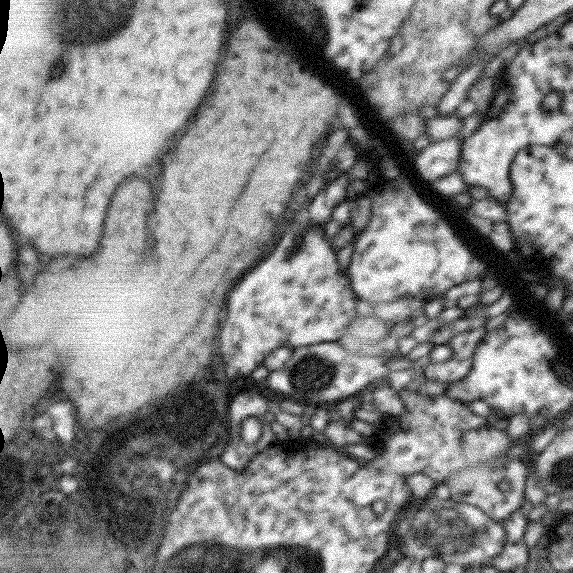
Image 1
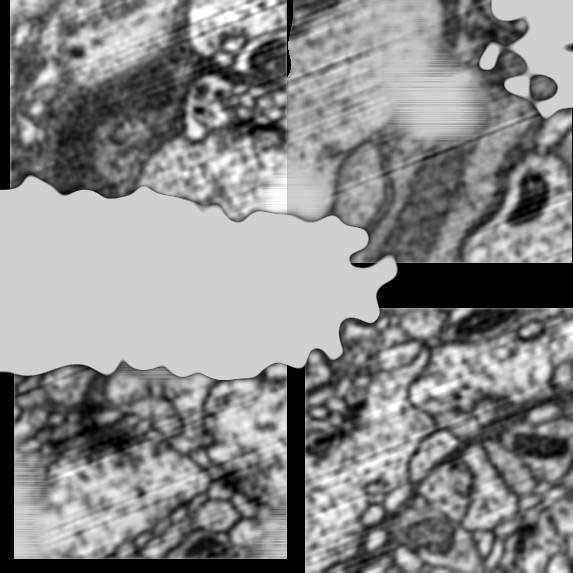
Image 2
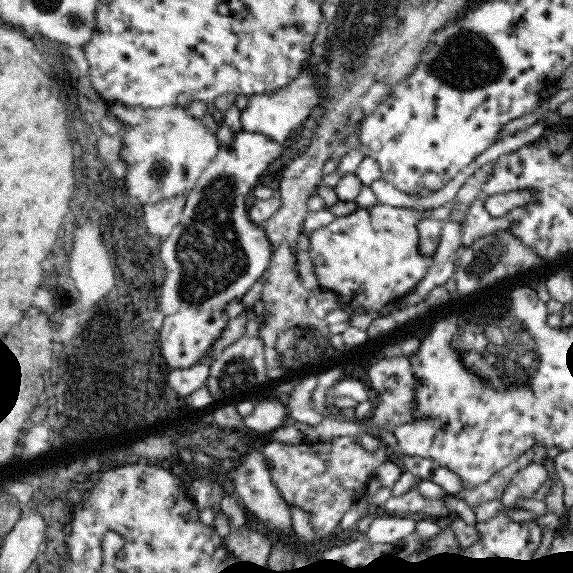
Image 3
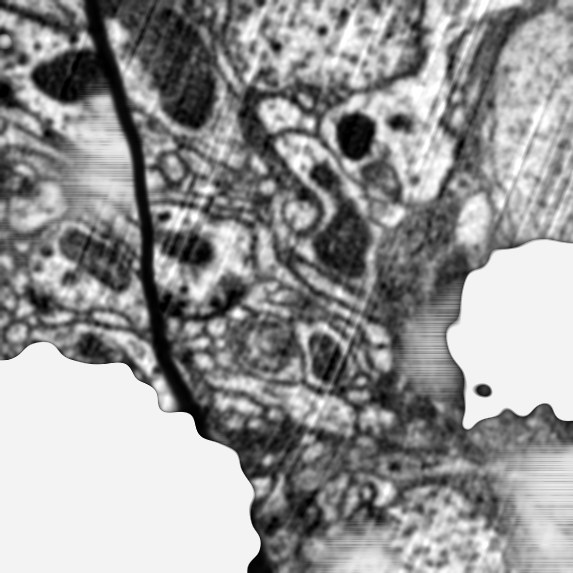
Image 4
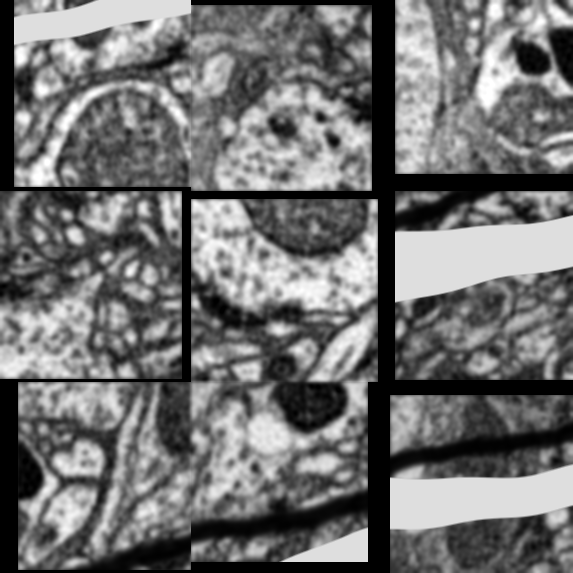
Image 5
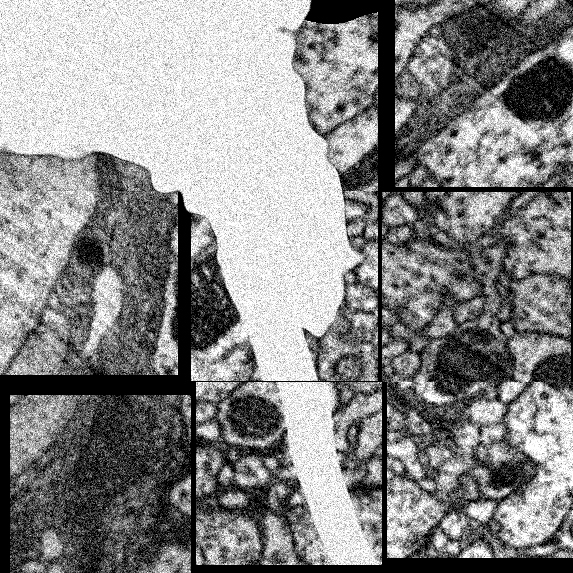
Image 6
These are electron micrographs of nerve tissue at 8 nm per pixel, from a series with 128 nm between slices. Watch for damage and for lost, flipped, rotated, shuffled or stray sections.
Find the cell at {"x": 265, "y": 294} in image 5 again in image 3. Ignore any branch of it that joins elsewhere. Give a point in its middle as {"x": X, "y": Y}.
{"x": 492, "y": 377}

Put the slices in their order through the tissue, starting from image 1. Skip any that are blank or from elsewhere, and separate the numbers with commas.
1, 2, 6, 3, 4, 5

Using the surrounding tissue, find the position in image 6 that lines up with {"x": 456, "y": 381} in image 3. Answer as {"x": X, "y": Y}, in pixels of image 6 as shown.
{"x": 523, "y": 437}

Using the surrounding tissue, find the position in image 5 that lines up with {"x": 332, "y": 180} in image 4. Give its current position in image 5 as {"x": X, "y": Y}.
{"x": 49, "y": 532}

